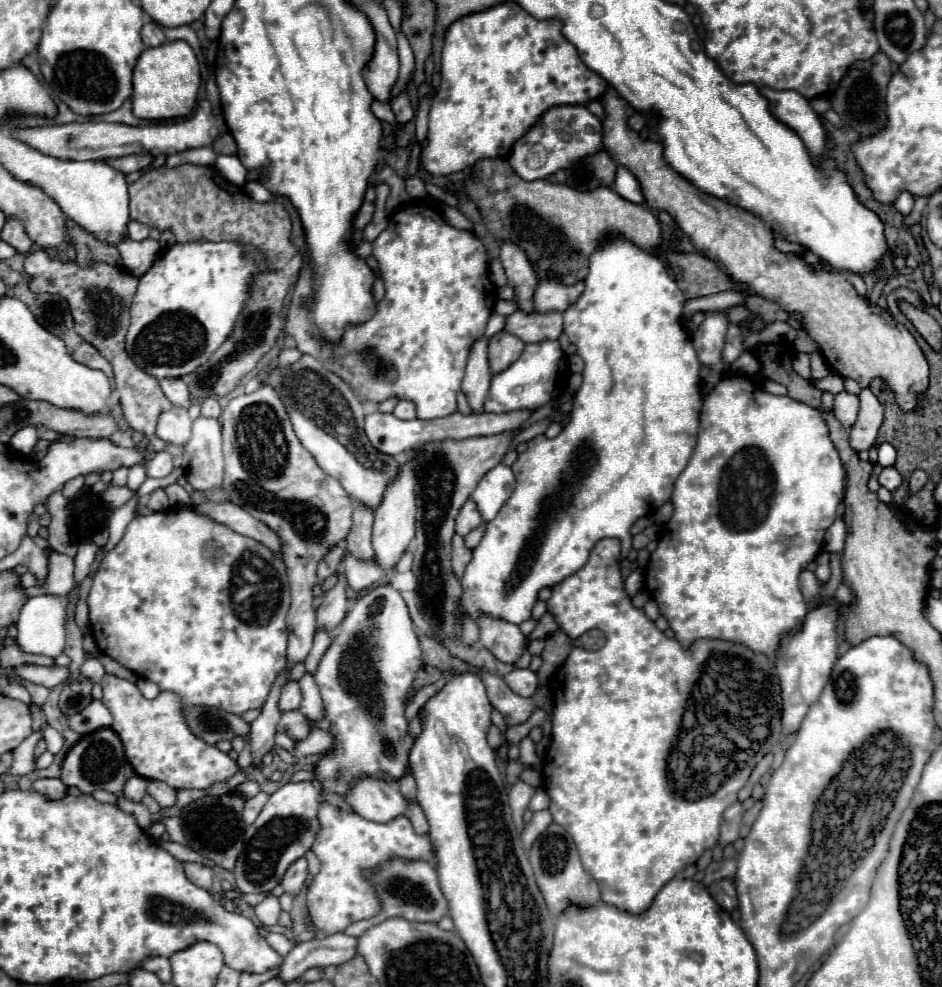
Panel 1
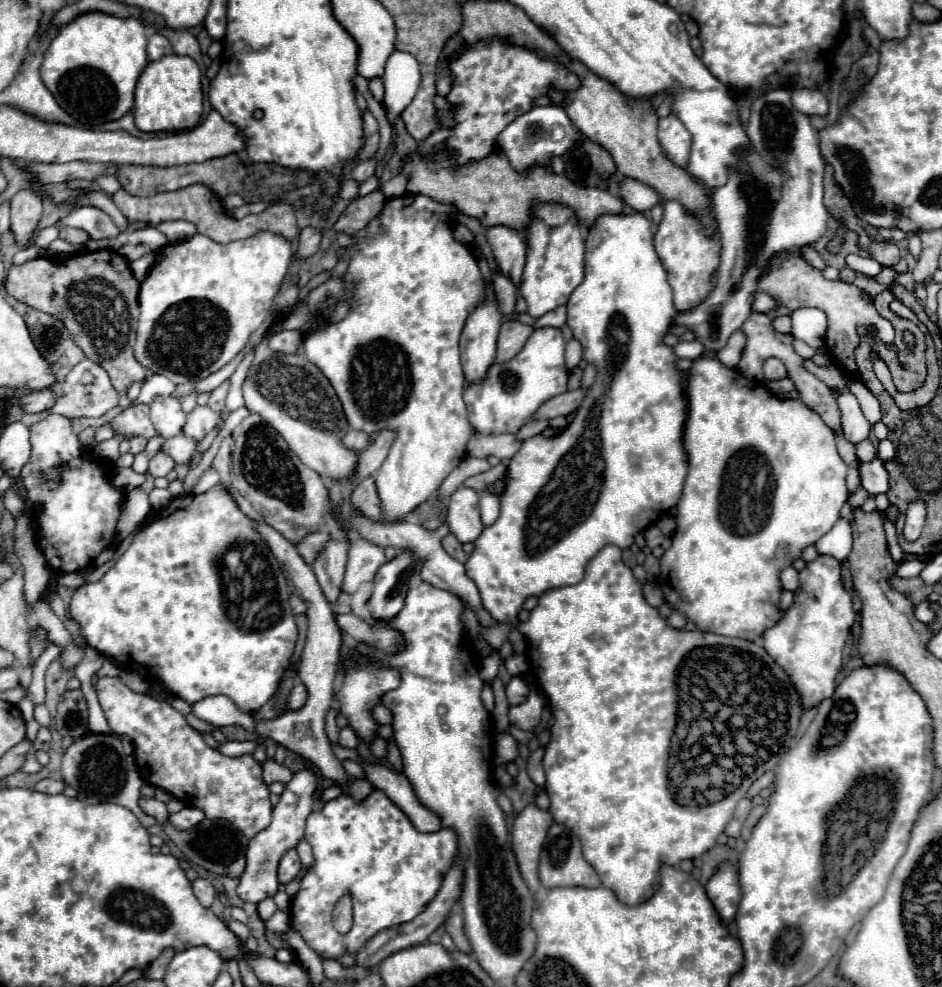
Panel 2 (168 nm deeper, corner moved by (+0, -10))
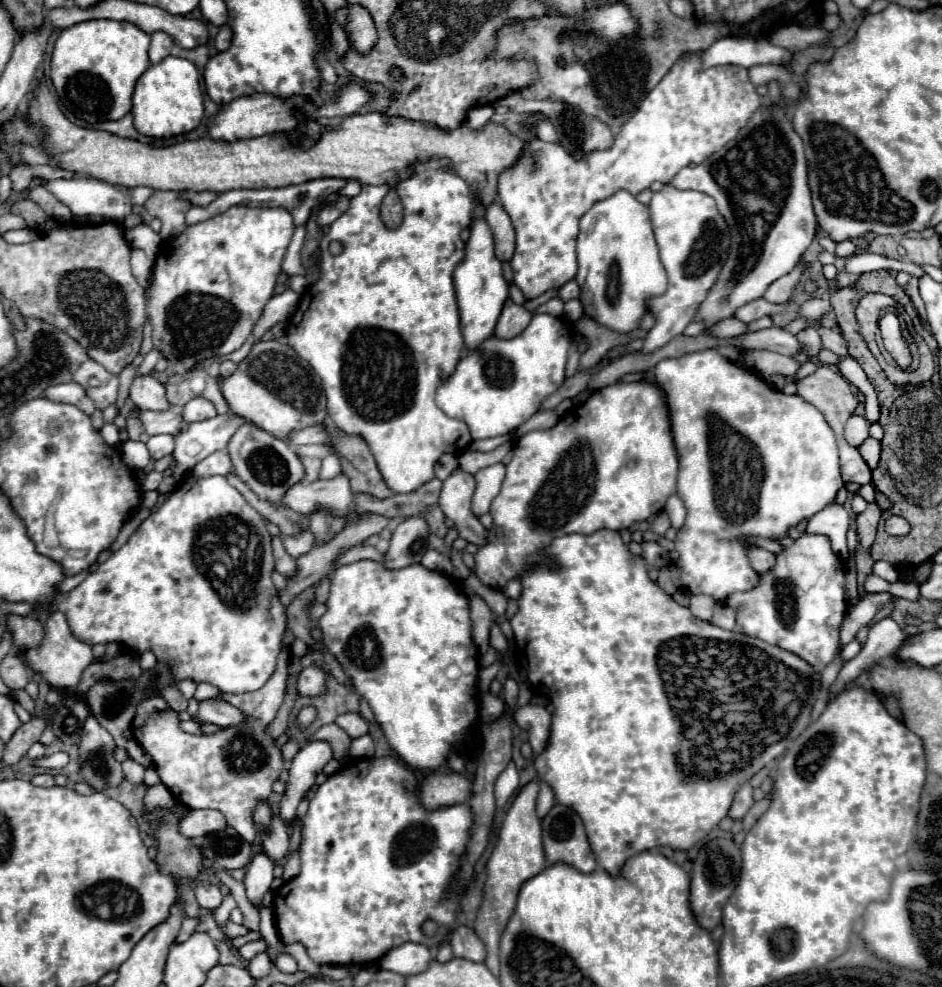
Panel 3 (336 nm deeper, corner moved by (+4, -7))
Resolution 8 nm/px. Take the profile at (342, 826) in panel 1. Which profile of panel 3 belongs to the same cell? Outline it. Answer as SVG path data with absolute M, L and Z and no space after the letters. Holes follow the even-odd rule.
M371 757L371 759L349 759L347 763L341 765L341 769L337 773L333 773L331 777L327 777L327 781L323 785L317 787L315 797L309 801L309 811L305 817L305 827L303 827L303 841L299 847L301 853L301 873L289 881L285 881L279 889L273 891L273 913L275 913L275 925L277 925L277 933L281 937L283 943L291 945L291 943L301 943L309 957L319 963L319 965L359 965L359 967L369 967L375 965L387 951L413 941L413 943L421 943L427 947L439 945L445 941L447 933L453 931L455 927L455 913L461 901L461 893L457 893L453 889L453 877L457 877L461 863L463 863L463 853L469 841L469 831L473 825L473 811L467 803L461 805L449 805L449 807L441 807L441 809L425 809L419 801L419 777L407 769L407 765L403 765L399 759L395 757ZM433 919L439 925L439 931L435 937L427 937L421 931L421 923Z

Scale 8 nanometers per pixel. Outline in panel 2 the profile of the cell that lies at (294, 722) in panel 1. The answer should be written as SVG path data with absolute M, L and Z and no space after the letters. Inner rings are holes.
M255 522L255 528L259 532L259 536L269 544L273 556L277 558L277 562L281 564L285 578L289 582L289 586L293 588L293 592L305 600L307 604L307 618L309 618L309 632L307 632L307 644L305 650L301 654L301 664L299 664L299 680L305 684L307 688L307 702L303 708L299 710L287 710L281 716L273 718L273 720L265 720L257 726L257 732L261 736L273 738L275 742L283 744L287 750L295 752L297 756L303 756L305 760L313 762L323 778L329 778L335 782L335 786L339 786L343 790L343 794L351 796L353 800L361 802L365 800L365 796L369 796L373 792L373 786L369 784L369 780L359 780L353 778L351 774L347 774L347 770L343 768L343 764L335 758L333 750L331 750L331 742L325 734L325 712L331 706L333 700L333 684L335 684L335 676L339 670L339 646L341 646L341 628L335 620L335 614L331 610L331 604L325 600L321 586L317 584L317 578L313 576L313 570L303 562L301 554L297 552L297 548L285 540L275 528L267 526L265 522Z

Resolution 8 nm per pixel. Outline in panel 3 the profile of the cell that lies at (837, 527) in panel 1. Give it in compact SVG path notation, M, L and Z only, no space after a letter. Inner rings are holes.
M833 503L827 505L825 509L821 509L821 513L815 513L807 525L807 533L821 533L827 535L831 539L833 551L841 557L847 559L849 551L847 551L847 541L845 541L845 533L849 527L849 513L845 511L843 505Z

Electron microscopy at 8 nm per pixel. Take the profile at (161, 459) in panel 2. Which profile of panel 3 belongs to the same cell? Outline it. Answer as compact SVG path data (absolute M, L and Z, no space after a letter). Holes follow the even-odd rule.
M153 435L147 441L147 449L153 459L161 459L161 457L173 453L173 445L175 445L173 435Z

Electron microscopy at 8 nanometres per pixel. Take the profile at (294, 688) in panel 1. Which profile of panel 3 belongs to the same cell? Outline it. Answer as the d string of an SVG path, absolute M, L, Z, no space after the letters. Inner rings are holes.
M313 663L309 667L305 667L301 673L299 673L299 695L307 695L307 697L317 697L317 695L323 695L327 691L327 679L329 679L329 673Z

